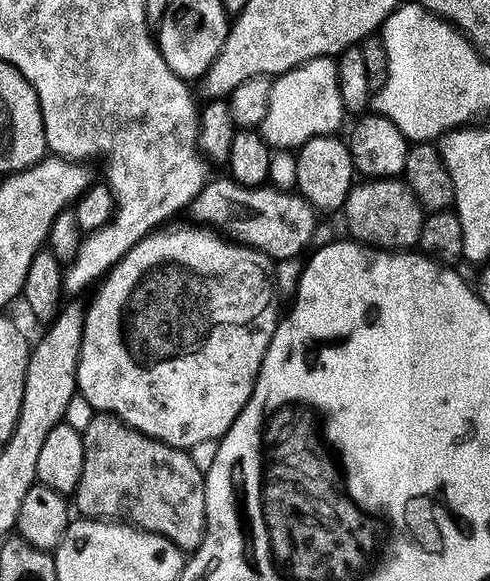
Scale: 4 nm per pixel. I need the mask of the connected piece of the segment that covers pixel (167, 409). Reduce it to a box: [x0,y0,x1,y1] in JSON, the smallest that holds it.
[75,226,281,450]

